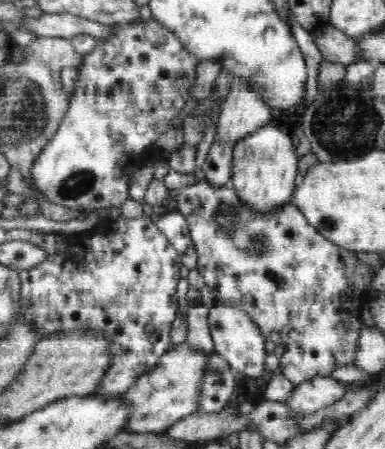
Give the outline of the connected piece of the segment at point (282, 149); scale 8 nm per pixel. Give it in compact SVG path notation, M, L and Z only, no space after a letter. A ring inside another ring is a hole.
M277 118L248 134L247 139L244 138L233 148L232 156L231 184L235 196L238 196L246 210L249 208L253 212L253 216L272 216L291 202L299 174L298 156L290 130L279 123Z

